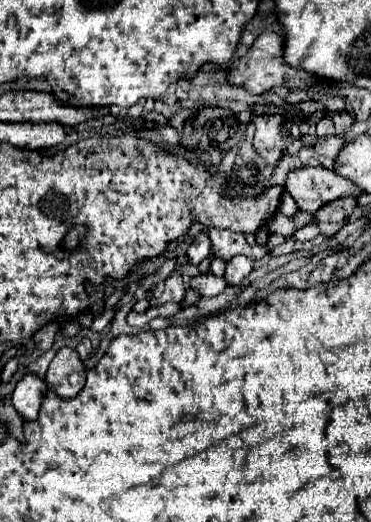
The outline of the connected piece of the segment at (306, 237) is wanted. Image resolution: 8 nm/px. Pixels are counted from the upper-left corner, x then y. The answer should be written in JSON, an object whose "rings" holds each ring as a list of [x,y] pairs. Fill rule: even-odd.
{"rings":[[[305,225],[305,227],[301,227],[293,237],[295,237],[295,241],[311,241],[311,239],[315,239],[317,235],[321,235],[321,231],[319,231],[317,225]]]}

